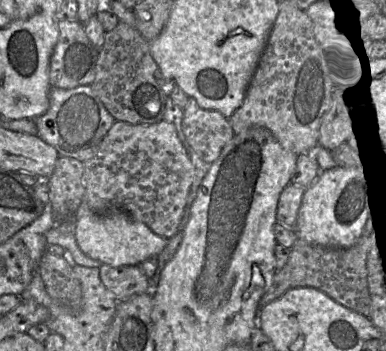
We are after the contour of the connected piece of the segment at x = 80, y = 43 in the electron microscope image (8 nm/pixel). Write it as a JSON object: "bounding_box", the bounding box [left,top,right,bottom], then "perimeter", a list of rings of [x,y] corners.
{"bounding_box":[49,19,99,89],"perimeter":[[[78,19],[61,21],[59,38],[50,58],[49,79],[52,88],[72,89],[91,85],[99,55]]]}

